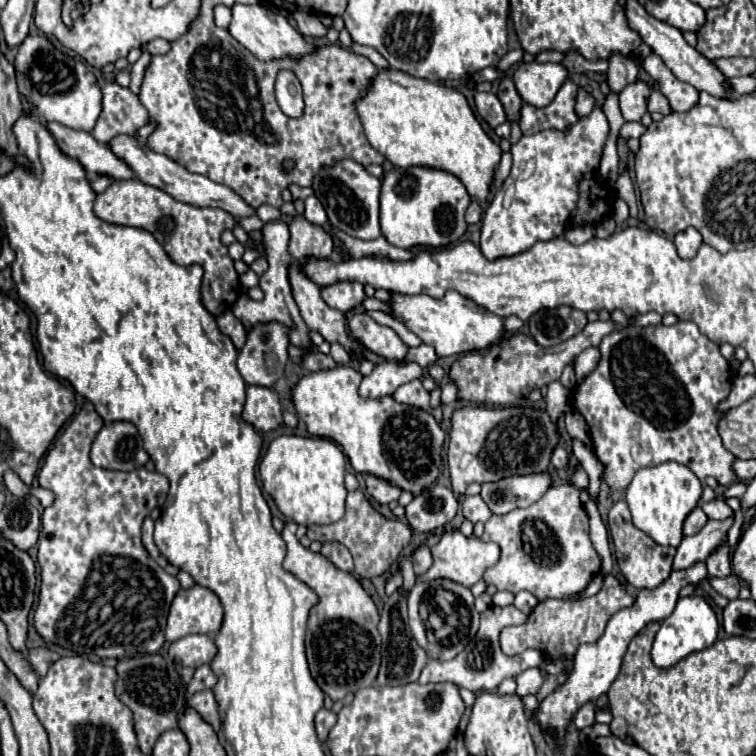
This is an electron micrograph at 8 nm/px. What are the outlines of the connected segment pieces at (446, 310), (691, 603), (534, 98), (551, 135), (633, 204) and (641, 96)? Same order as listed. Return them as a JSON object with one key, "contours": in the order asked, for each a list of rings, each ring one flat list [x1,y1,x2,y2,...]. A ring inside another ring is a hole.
{"contours":[[[448,291,444,299,432,299,430,295,392,295,386,301,390,315,402,321,422,343,434,347,438,357,458,355,472,349,486,349,504,337,504,319,488,309,468,301,456,291]],[[690,595,690,597,682,597,676,603,676,609,670,617,666,617,654,637,652,643,652,661,658,667,672,667,676,665,680,659,684,659,690,653,708,649,718,637,718,619,716,613,712,611,712,607,708,605,708,601,700,595]],[[520,63,512,79,524,103,546,107,568,79,568,69,560,63]],[[596,106,588,117,582,117,568,133,562,131,540,131,534,135,520,137,518,143,512,145,512,171,510,177,502,183,502,187,494,193,488,209,482,217,482,235,480,235,480,251,486,259,498,259,500,255,516,255,530,249,536,241,550,241,564,233,566,221,576,207,578,201,578,181,584,173,596,171,602,149,608,137,608,121,600,106]],[[624,171,616,183,614,183,614,189,616,189,616,195,622,197,628,207,630,207,630,217,636,219,638,217,638,201,636,201,636,193,634,193,634,185,632,185,632,179,628,175,628,171]],[[640,81,626,85,620,91,620,95,618,95,620,111,626,121,640,121,642,119,642,115,646,113,648,95,650,95,650,85,640,83]]]}

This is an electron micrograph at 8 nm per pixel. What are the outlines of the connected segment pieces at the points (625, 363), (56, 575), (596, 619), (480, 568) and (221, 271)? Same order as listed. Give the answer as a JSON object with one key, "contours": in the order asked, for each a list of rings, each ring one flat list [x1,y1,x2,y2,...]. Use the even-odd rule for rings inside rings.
{"contours":[[[678,321,670,327,624,327,606,335,600,343,602,359,582,385,574,389,574,409,586,419,596,457,604,463,604,481,618,491,624,491,634,473,642,467,678,461,686,465,700,481,714,477,720,485,728,487,736,481,732,463,736,457,724,447,718,423,718,403,730,393,730,363,720,355,720,347,698,331,692,321]],[[84,403,82,411,68,423,68,427,64,429,64,433,54,441,52,449,46,453,44,463,38,471,38,485,46,487,50,491,54,491,56,501,52,507,44,509,42,513,42,531,40,531,40,539,38,539,38,563,40,563,40,575,42,575,42,585,40,585,40,599,38,599,38,607,34,613,34,629,38,631,38,635,42,635,48,643,56,643,62,645,78,655,96,655,98,659,104,657,114,657,114,659,124,659,124,657,132,657,138,653,158,653,160,647,164,645,164,627,166,627,166,617,168,617,168,607,172,603,172,599,176,597,176,591,180,591,180,583,176,577,168,575,144,549,142,545,142,523,144,519,152,513,152,509,158,505,158,497,166,497,168,495,168,479,156,471,146,471,144,467,136,469,136,471,108,471,102,467,96,467,90,461,90,445,92,439,98,435,100,427,104,425,104,419,96,413,92,403]],[[600,571,599,575,604,581,600,593,596,593,594,597,586,597,586,599,578,599,572,601,570,605,564,605,562,599,546,599,544,607,538,605,526,623,522,625,512,625,512,627,504,627,504,631,500,633,500,647,504,651,504,655,512,657,518,655,530,647,544,651,544,655,574,655,574,651,578,649,578,645,582,643,594,643,600,639,600,635,604,633,604,627,608,623,608,619,624,609,624,607,632,607,634,597,630,593,626,593,618,579,614,575,603,574]],[[460,531,443,534,440,541,436,545,432,545,430,549,432,549,434,563,430,565,430,569,426,573,416,577,418,581,450,579,450,581,456,581,456,583,460,583,464,587,472,587,476,581,482,579,484,571,488,567,492,567,500,557,500,547,496,547,496,543,484,543,484,541,478,541,476,537,466,539,466,536]],[[140,179,114,181,104,193,96,197,94,213,114,225,130,225,150,231,156,241,164,247,168,257,178,265,200,265,204,269,202,279,202,303,214,315,222,315,232,309,240,295,240,281,234,269,234,261,228,255,228,249,220,243,224,229,234,227,234,217,222,209,194,207,176,201,166,191,146,185]]]}

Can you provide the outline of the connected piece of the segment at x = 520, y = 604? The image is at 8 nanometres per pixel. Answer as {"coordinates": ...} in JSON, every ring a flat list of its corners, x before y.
{"coordinates":[[520,591,514,599,514,607,518,607,520,611,526,611,526,613,530,613,536,607,536,603,538,603,538,599,528,591]]}

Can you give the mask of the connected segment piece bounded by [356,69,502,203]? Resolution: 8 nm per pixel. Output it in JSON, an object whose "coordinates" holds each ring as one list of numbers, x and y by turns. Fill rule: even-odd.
{"coordinates":[[384,69,378,73,378,77,372,83,370,93,356,103,356,109,360,113,368,143,382,153,392,165,408,169,408,167,430,167,430,169,442,169,452,175,456,175,468,195,480,203,486,203,492,193,494,183,494,171,500,163,502,149,498,143,494,143,474,117,466,97,450,87,430,83,426,79,416,79,404,71,396,69]]}

